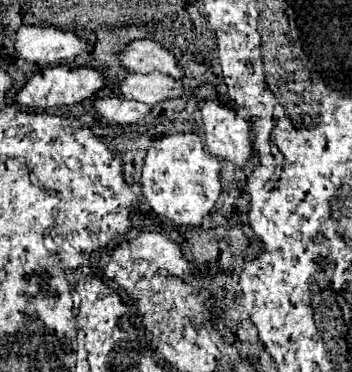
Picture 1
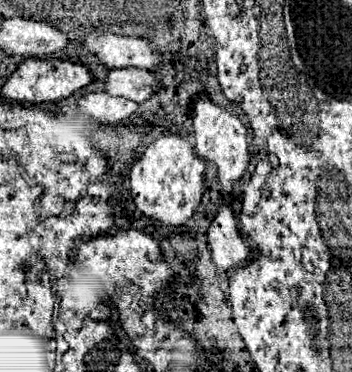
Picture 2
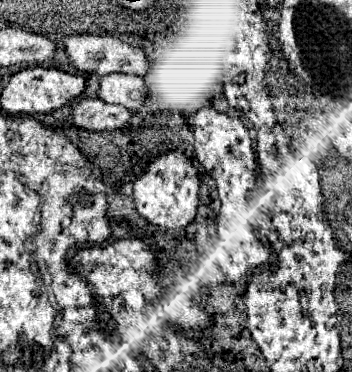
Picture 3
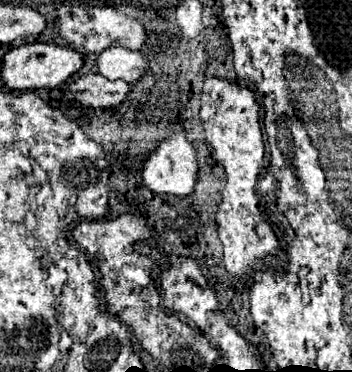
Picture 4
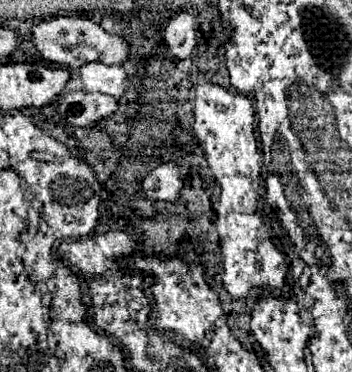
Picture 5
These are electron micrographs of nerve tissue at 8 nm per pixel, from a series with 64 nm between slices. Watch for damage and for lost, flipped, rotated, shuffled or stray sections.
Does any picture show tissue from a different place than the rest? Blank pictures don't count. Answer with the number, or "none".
none

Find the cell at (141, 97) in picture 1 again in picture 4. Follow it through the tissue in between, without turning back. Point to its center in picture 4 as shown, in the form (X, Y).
(117, 64)

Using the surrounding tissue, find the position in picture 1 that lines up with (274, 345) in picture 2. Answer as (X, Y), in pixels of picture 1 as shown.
(291, 340)

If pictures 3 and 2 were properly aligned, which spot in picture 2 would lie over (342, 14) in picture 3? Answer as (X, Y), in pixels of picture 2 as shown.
(340, 7)

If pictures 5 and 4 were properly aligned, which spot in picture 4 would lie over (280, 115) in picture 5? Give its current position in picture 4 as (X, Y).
(286, 102)

